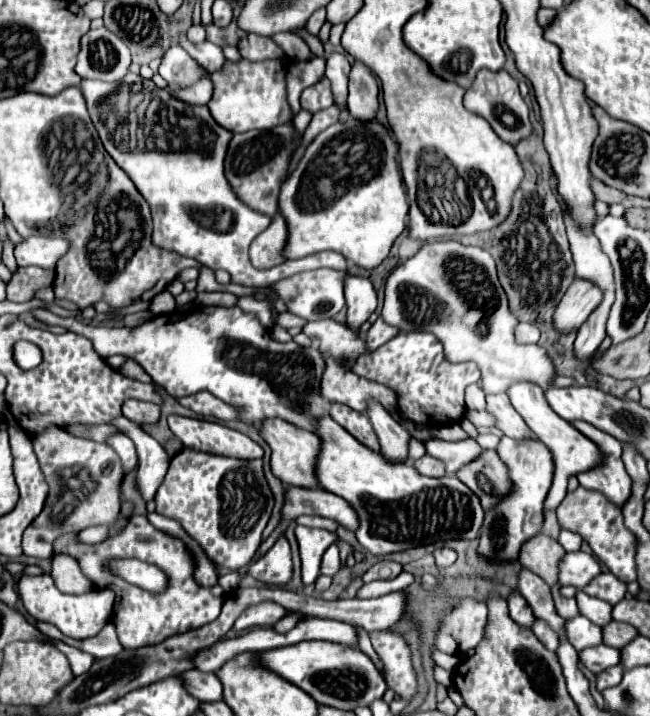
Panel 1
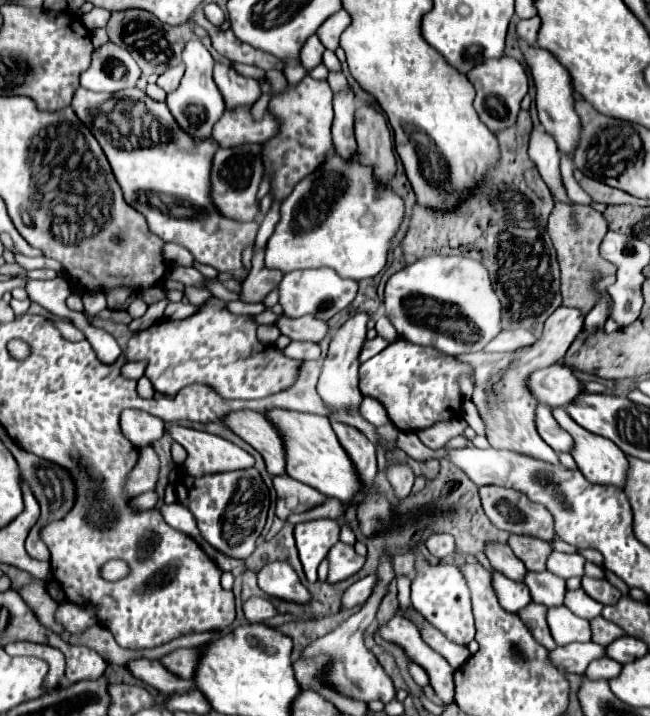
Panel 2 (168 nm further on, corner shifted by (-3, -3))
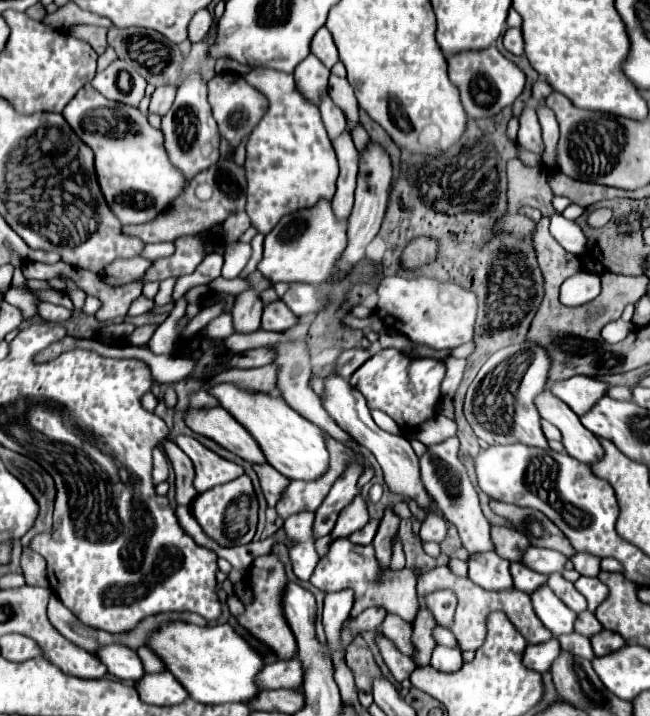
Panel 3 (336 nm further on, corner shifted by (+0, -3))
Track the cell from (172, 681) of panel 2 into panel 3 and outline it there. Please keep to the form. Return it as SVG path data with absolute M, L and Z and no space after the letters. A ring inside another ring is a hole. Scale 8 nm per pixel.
M124 644L102 646L96 654L98 654L98 660L108 668L108 672L112 676L116 676L118 680L136 682L144 674L144 668L142 668L142 662L140 662L136 650L132 650Z

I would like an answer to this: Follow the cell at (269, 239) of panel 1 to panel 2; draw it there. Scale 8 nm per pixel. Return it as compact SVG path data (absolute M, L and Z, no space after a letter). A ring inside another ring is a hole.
M253 248L253 266L247 280L243 282L243 292L241 292L243 302L261 302L271 290L277 288L277 284L283 278L281 270L271 270L265 266L263 254L265 248Z

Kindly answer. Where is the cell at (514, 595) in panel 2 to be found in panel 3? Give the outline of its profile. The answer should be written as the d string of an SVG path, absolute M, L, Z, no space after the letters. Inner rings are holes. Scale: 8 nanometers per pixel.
M478 552L468 556L468 578L484 590L506 590L512 588L508 570L510 562L500 558L496 552Z

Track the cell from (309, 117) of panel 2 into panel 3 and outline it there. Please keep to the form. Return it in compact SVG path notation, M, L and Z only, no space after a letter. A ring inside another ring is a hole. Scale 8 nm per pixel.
M254 68L242 74L242 78L270 100L268 112L248 138L244 164L248 180L246 214L260 234L268 234L282 216L316 206L322 198L334 198L338 162L322 124L320 110L298 96L292 74L270 68Z

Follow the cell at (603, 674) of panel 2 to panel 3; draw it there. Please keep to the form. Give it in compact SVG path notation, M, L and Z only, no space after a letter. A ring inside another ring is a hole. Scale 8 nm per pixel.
M572 632L572 634L558 636L558 642L560 642L560 648L562 648L562 650L570 650L572 654L582 656L582 658L586 658L586 660L592 660L592 658L594 658L590 640L588 640L586 636L580 636L580 634Z

